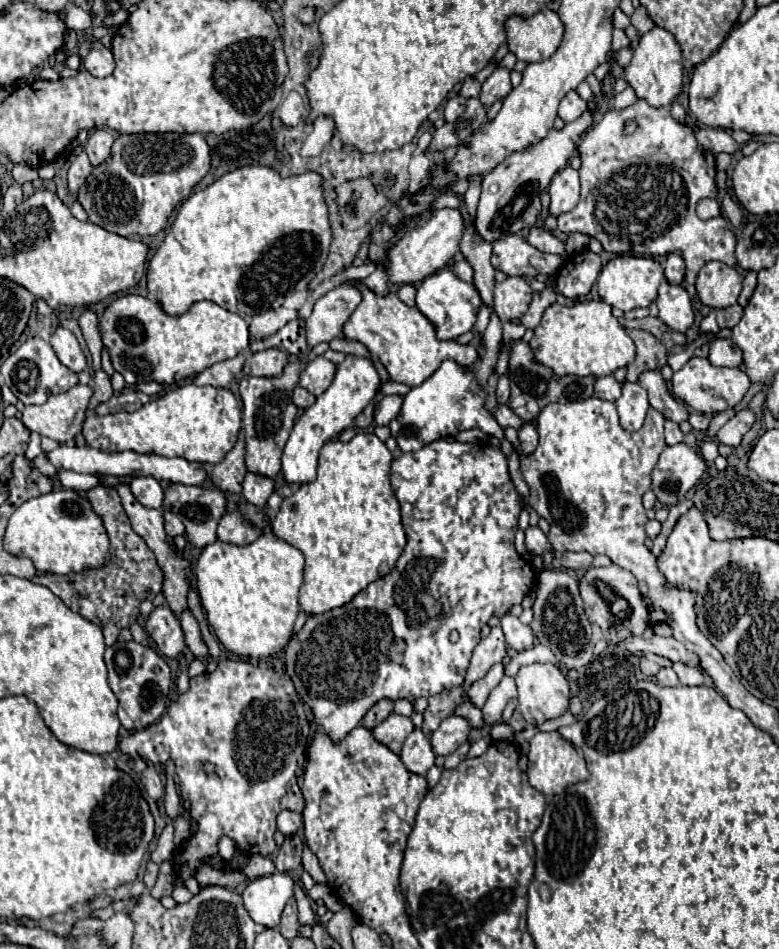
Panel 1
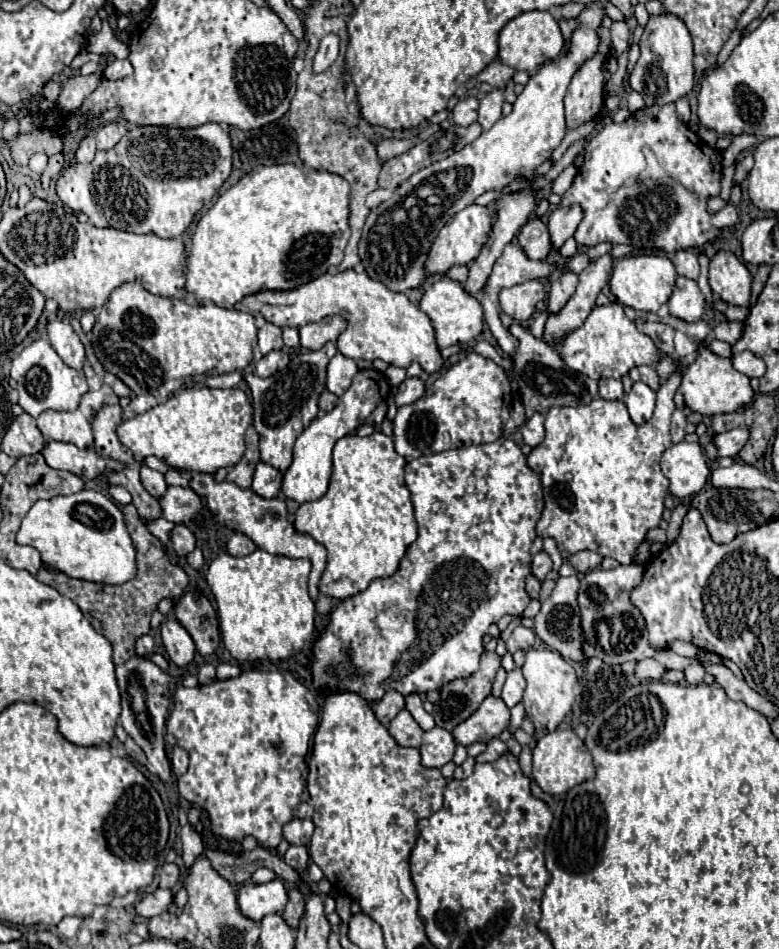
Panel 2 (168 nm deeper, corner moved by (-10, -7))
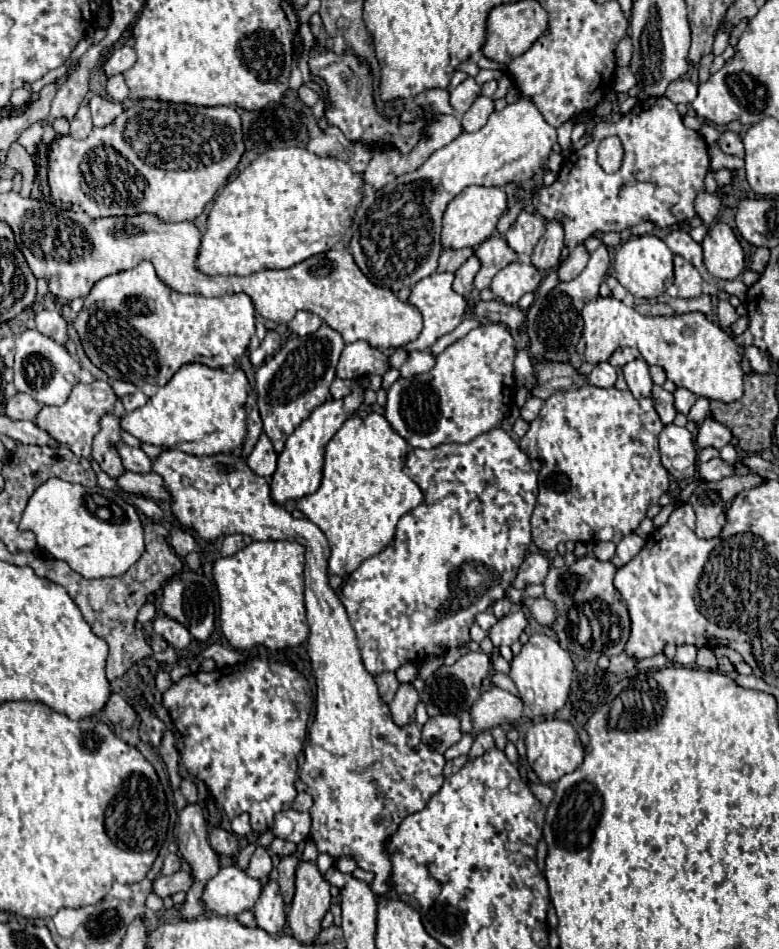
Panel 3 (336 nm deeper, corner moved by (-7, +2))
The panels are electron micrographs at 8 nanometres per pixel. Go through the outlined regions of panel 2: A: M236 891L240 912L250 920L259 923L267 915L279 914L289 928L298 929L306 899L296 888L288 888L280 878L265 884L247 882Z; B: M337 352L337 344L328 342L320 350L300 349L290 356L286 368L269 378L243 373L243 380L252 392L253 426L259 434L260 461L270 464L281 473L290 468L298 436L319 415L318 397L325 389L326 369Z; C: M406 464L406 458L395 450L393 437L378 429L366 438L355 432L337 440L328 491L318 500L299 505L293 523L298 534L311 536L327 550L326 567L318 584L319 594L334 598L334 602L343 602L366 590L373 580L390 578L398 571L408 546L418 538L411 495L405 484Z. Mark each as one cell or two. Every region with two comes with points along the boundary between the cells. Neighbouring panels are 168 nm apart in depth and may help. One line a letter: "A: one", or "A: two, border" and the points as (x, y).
A: two, border (289, 888), (287, 891), (288, 899), (283, 912), (280, 914)
B: one
C: one

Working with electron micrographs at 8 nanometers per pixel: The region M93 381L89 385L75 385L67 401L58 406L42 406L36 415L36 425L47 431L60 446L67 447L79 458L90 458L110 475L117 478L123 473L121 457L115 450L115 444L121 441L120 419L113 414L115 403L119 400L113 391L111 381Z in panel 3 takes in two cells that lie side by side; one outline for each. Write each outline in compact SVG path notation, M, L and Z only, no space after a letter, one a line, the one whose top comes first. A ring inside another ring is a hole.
M93 381L89 385L75 385L67 401L58 406L42 406L36 415L36 425L47 431L60 446L67 447L79 458L92 458L92 441L99 433L103 416L113 414L119 400L113 391L111 381Z
M115 414L103 416L100 421L99 433L92 441L91 459L99 463L104 473L114 478L126 471L119 453L114 448L119 441L121 441L120 419Z

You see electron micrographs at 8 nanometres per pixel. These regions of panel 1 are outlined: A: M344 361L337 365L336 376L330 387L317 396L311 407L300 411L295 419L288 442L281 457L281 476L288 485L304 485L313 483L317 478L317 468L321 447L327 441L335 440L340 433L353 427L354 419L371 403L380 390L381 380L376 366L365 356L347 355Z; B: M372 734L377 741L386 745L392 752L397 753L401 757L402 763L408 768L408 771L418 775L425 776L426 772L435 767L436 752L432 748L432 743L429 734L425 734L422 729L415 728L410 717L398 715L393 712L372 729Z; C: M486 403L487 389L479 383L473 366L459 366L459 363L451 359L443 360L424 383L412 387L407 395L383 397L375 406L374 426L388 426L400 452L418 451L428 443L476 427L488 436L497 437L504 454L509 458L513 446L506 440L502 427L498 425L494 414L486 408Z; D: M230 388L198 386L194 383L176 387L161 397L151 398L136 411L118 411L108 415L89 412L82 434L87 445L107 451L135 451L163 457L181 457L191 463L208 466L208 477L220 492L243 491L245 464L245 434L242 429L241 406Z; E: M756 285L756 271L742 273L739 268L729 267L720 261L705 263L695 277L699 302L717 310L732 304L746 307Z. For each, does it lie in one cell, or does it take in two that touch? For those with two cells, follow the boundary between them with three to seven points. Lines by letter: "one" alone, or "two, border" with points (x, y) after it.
A: one
B: two, border (415, 728), (403, 741), (399, 753)
C: two, border (403, 396), (398, 412), (387, 425)
D: two, border (242, 429), (237, 434), (231, 449), (218, 462), (207, 465)
E: two, border (744, 273), (742, 276), (742, 286), (737, 296), (737, 303)

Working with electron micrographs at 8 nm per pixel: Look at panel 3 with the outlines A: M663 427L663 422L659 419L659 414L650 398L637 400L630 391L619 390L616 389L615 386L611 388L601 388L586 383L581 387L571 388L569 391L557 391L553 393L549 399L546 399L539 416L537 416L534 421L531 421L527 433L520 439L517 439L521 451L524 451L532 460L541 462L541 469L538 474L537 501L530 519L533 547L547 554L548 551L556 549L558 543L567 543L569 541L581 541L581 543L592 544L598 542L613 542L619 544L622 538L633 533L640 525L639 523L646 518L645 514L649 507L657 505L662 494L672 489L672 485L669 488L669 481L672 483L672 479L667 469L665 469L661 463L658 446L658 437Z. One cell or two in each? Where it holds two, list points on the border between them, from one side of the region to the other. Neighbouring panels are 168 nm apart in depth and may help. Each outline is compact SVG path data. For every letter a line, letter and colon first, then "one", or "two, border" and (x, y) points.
A: one

